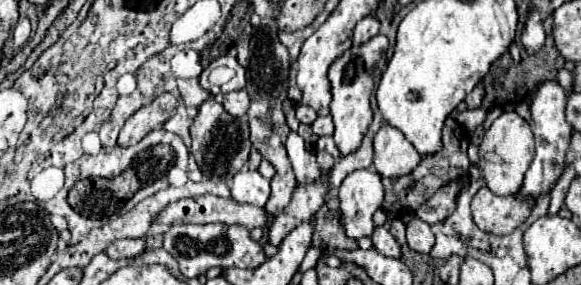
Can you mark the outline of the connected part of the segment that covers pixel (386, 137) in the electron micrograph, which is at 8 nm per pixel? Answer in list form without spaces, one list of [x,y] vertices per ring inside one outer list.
[[[382,124],[382,128],[374,136],[374,168],[380,176],[396,178],[410,174],[420,160],[422,156],[418,154],[418,150],[398,128]]]

